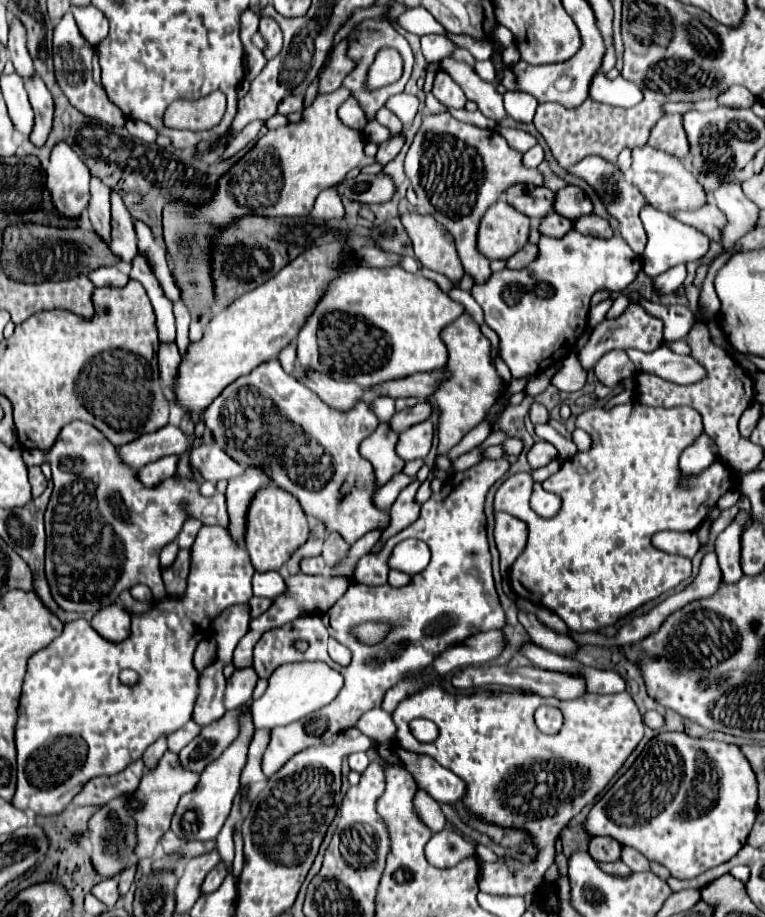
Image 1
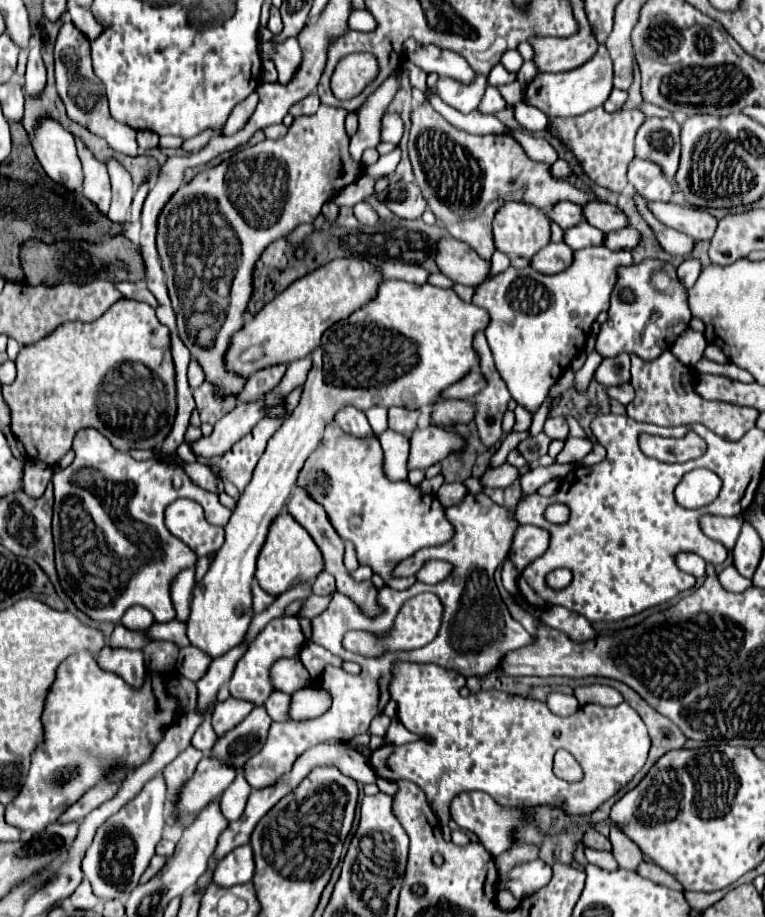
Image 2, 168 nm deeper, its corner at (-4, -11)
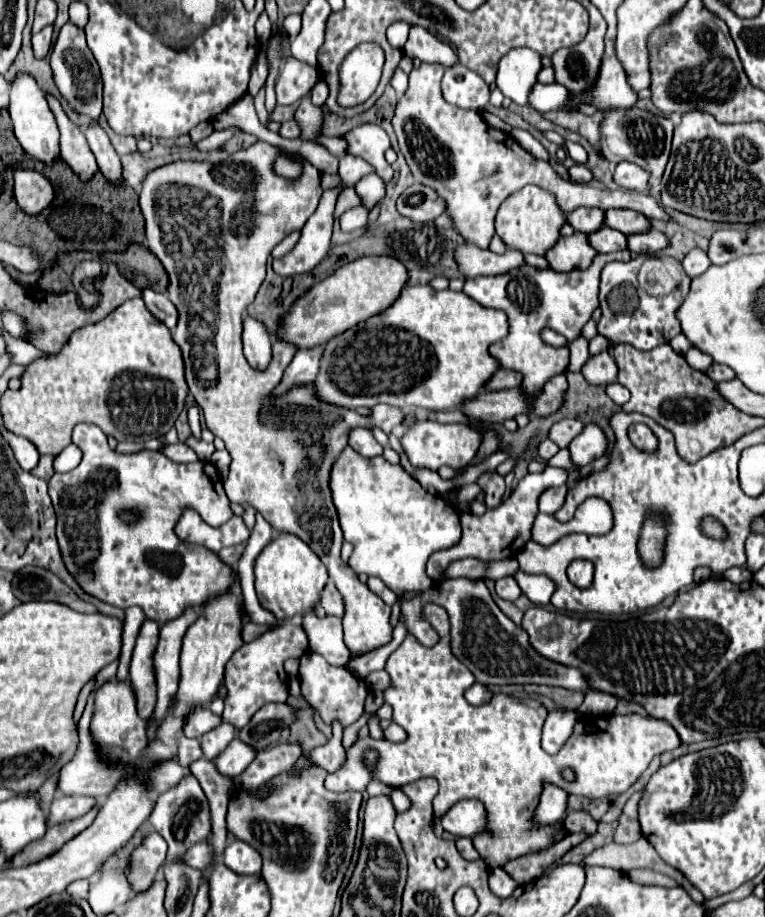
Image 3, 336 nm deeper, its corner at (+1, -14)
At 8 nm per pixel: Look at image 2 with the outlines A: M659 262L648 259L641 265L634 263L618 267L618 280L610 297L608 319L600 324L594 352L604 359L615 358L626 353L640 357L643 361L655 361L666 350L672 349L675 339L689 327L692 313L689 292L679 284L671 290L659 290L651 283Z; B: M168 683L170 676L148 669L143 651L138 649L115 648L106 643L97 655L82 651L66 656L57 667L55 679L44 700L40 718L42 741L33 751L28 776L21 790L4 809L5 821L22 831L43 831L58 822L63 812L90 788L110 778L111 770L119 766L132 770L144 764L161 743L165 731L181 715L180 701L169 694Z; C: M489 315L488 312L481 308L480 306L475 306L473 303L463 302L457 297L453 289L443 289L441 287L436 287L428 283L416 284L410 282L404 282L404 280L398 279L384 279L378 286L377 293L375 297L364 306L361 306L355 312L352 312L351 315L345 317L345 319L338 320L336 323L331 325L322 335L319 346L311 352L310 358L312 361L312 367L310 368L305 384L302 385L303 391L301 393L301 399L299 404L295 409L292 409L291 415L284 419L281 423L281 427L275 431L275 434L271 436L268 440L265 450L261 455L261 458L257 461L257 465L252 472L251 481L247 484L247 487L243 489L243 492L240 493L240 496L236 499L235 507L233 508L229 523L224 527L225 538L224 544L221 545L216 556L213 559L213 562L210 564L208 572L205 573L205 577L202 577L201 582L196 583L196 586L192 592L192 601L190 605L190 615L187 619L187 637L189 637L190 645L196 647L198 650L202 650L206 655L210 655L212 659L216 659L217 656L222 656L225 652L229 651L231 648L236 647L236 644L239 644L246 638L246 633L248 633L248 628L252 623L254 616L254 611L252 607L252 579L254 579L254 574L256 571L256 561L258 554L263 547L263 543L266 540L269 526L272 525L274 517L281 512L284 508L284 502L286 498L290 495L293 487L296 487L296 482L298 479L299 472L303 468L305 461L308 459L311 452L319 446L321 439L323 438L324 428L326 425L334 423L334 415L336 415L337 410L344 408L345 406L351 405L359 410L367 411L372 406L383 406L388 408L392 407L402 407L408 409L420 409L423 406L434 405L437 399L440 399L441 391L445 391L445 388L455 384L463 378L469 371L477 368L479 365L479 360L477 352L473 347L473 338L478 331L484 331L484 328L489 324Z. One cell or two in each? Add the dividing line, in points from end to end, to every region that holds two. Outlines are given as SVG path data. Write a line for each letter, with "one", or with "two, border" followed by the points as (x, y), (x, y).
A: one
B: two, border (97, 655), (96, 662), (102, 668), (114, 671), (131, 686), (143, 682), (147, 668)
C: one

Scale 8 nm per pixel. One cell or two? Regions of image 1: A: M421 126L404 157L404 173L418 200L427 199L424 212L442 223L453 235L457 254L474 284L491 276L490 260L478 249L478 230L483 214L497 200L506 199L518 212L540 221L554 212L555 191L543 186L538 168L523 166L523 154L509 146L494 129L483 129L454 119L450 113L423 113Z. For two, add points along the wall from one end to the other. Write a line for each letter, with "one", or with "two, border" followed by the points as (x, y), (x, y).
A: two, border (542, 186), (515, 183), (504, 193), (505, 198)

